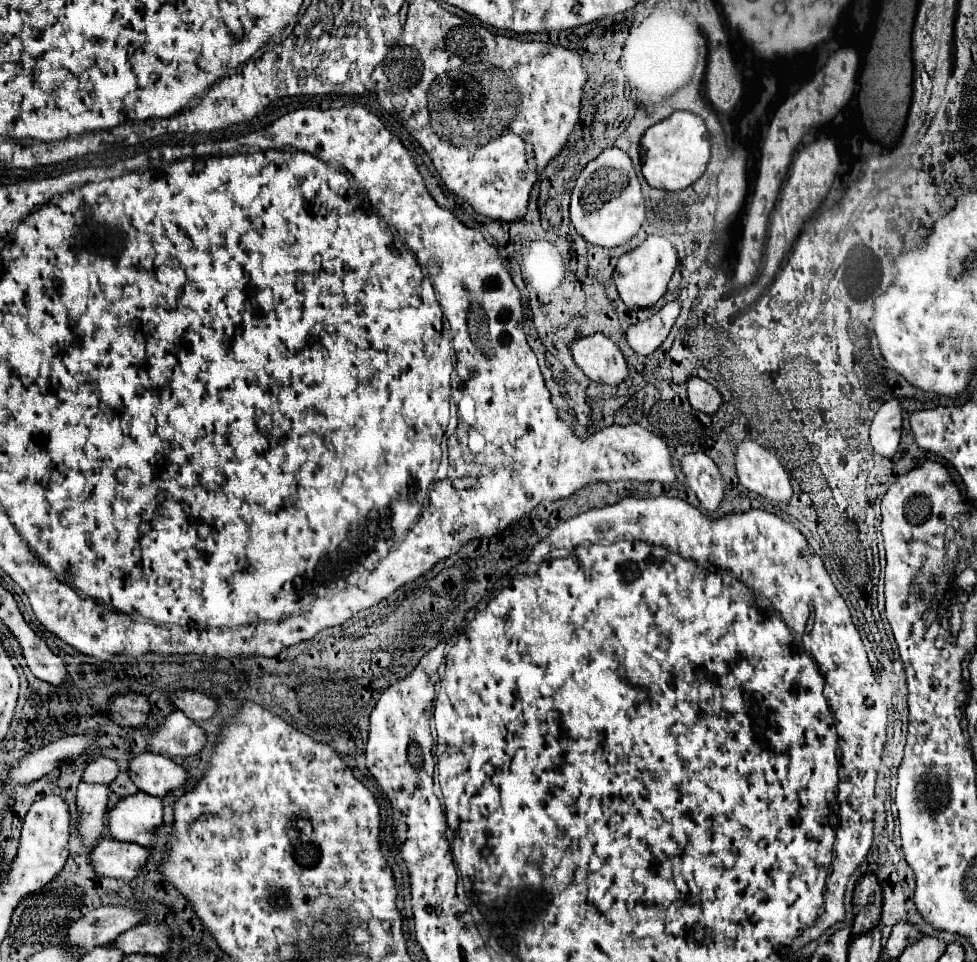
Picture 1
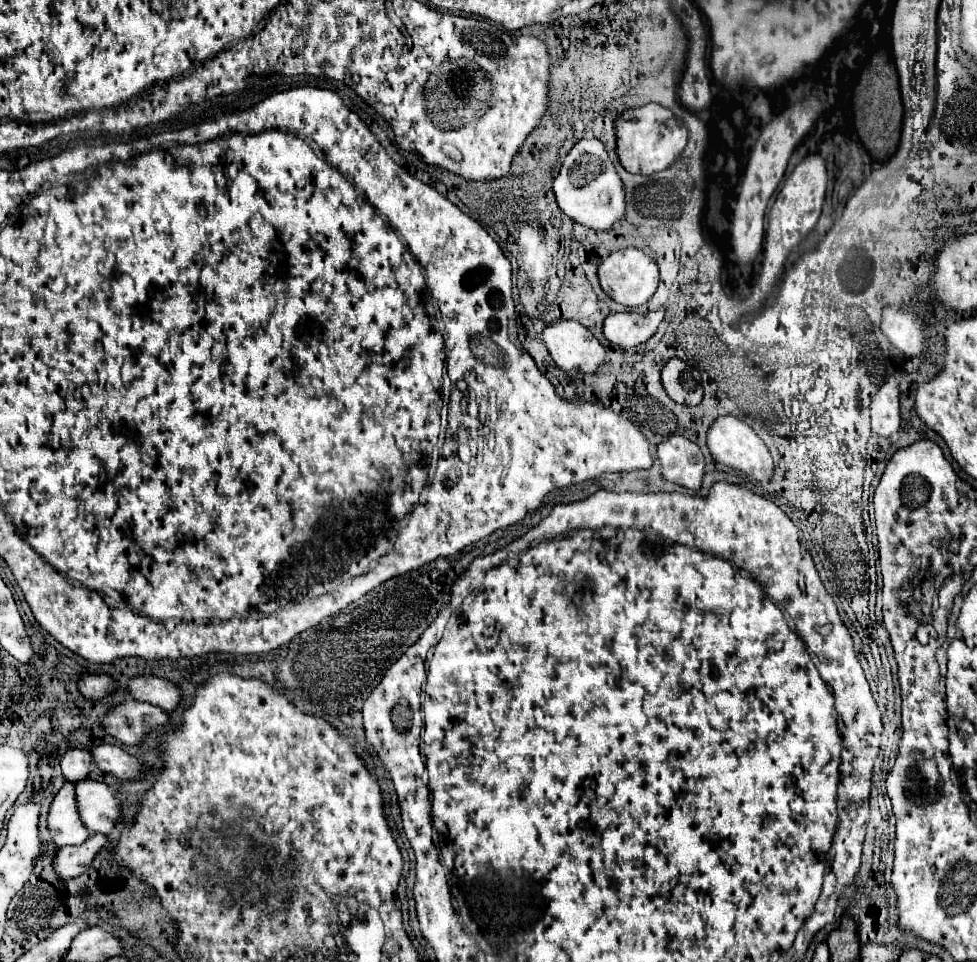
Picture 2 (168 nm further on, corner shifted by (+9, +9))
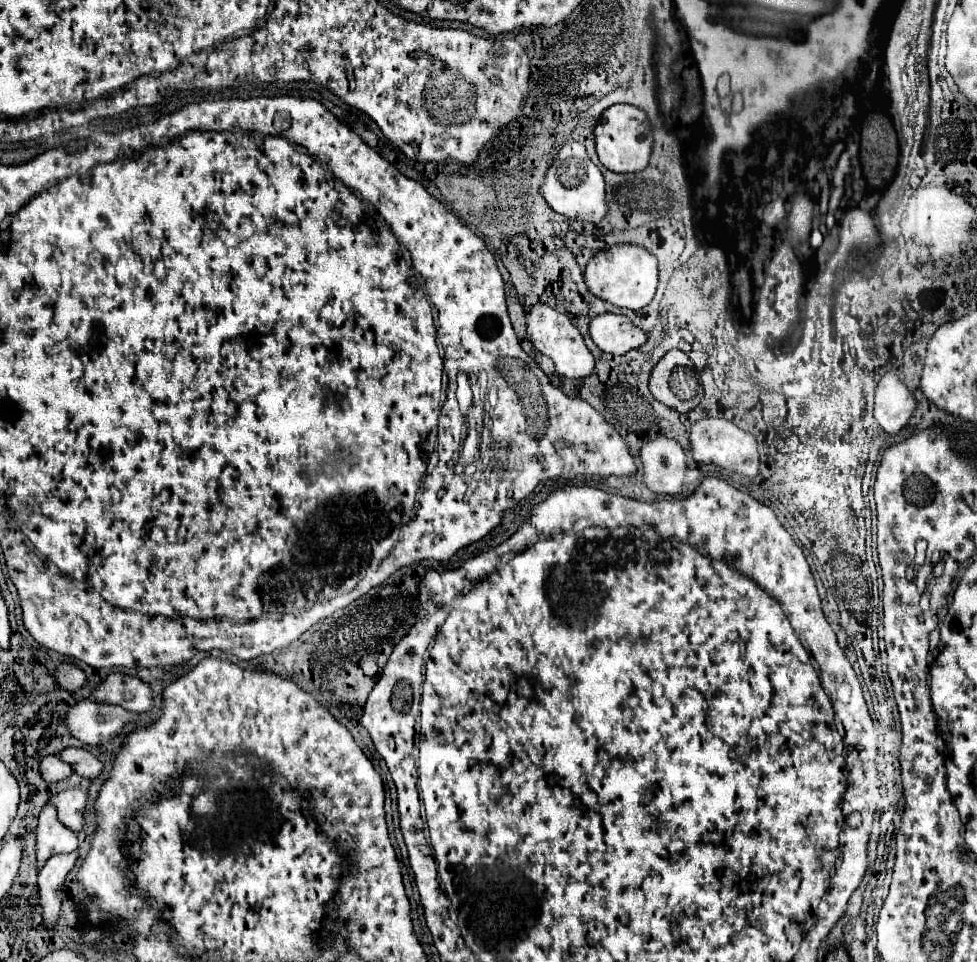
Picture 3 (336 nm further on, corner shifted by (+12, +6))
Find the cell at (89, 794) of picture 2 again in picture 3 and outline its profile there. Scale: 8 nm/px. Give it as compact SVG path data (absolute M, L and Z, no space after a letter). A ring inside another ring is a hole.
M63 790L51 796L49 804L57 808L57 818L65 828L73 832L79 832L83 828L83 812L87 804L85 790Z

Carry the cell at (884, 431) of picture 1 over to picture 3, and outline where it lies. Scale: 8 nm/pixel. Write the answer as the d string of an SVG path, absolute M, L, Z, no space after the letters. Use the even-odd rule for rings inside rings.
M887 372L875 392L875 420L887 434L897 434L915 412L913 392L891 372Z

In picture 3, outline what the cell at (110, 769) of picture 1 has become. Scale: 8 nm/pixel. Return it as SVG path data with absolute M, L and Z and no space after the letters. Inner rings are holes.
M45 756L41 762L39 762L39 772L41 772L41 778L45 782L59 782L59 780L65 780L73 774L73 768L65 762L61 762L57 756Z

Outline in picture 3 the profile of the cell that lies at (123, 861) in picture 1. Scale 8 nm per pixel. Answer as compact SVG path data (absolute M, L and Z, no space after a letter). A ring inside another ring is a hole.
M69 852L69 854L57 854L53 858L49 858L47 866L39 872L39 902L43 908L43 924L47 928L53 928L59 920L59 912L61 912L61 900L63 900L63 882L65 876L71 872L71 868L75 866L77 860L77 852Z

